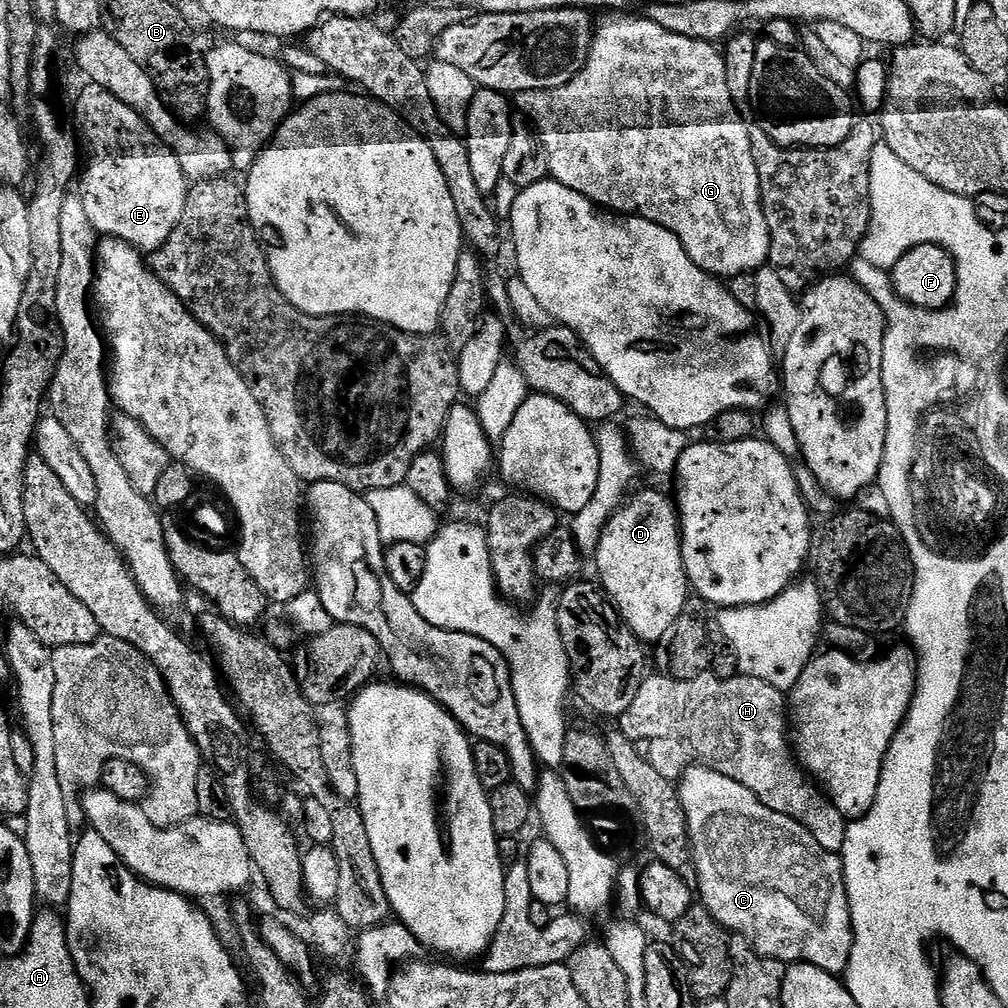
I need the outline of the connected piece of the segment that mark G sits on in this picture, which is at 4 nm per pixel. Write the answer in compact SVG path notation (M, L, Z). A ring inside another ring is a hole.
M647 18L640 20L608 20L595 29L592 37L592 52L588 55L586 66L566 86L554 90L534 90L518 92L514 96L514 104L520 108L525 117L534 125L540 143L543 144L549 160L551 179L562 186L570 186L587 200L612 214L622 216L641 216L666 230L670 230L682 242L686 254L694 258L694 262L702 270L717 278L741 276L744 272L755 273L768 264L772 238L766 214L764 199L760 197L760 179L758 166L754 166L752 153L753 133L748 132L745 117L736 109L730 98L730 86L726 86L726 66L721 49L714 44L707 44L694 38L686 38L682 34L670 34L670 30L662 30Z

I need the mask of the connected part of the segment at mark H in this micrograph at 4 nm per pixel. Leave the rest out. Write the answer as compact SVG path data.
M671 674L663 675L645 675L644 682L640 685L638 694L634 694L634 702L630 702L630 710L626 710L626 714L622 714L618 718L619 731L625 732L630 739L637 742L648 740L646 758L654 766L654 770L658 770L658 774L662 774L667 780L676 782L681 779L682 774L687 772L689 768L697 766L701 768L713 768L718 774L726 774L726 778L734 778L734 782L742 782L742 786L746 786L746 790L750 790L757 796L767 811L778 811L780 814L788 815L795 822L801 823L818 840L819 845L823 849L837 854L843 853L849 821L833 806L832 801L828 799L827 795L809 779L800 761L797 760L793 745L790 743L790 724L786 719L786 696L781 689L770 686L770 682L762 682L758 678L743 674L737 674L725 680L715 674L695 676L689 680L678 680Z

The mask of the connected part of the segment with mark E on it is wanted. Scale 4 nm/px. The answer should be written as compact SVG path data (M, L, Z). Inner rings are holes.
M91 82L85 83L80 97L74 100L74 116L78 121L79 131L88 139L88 165L83 165L82 175L78 180L78 195L82 206L86 206L86 215L101 237L121 240L132 248L139 248L141 253L156 252L168 244L174 226L182 218L190 181L184 175L178 158L166 145L160 143L150 130L146 121L130 106L126 106L114 94L102 86Z

